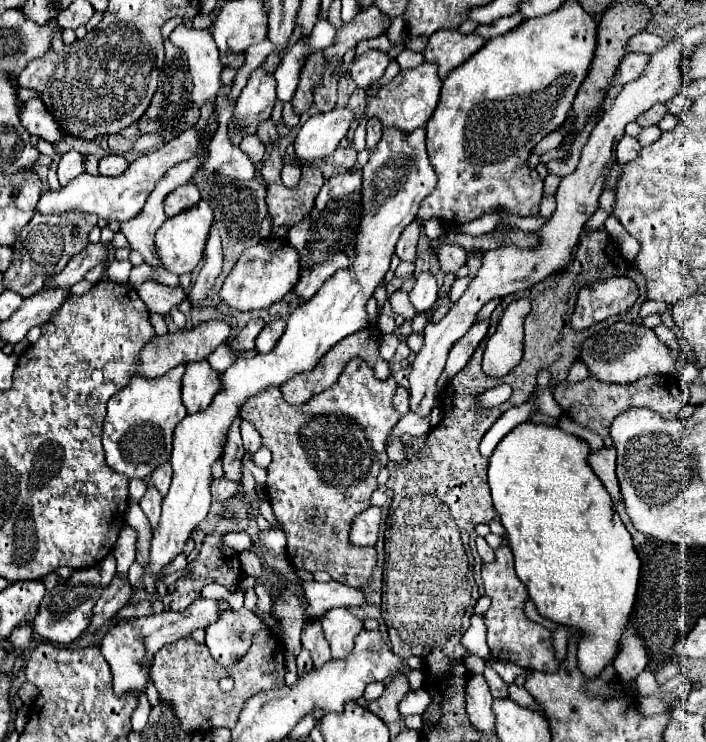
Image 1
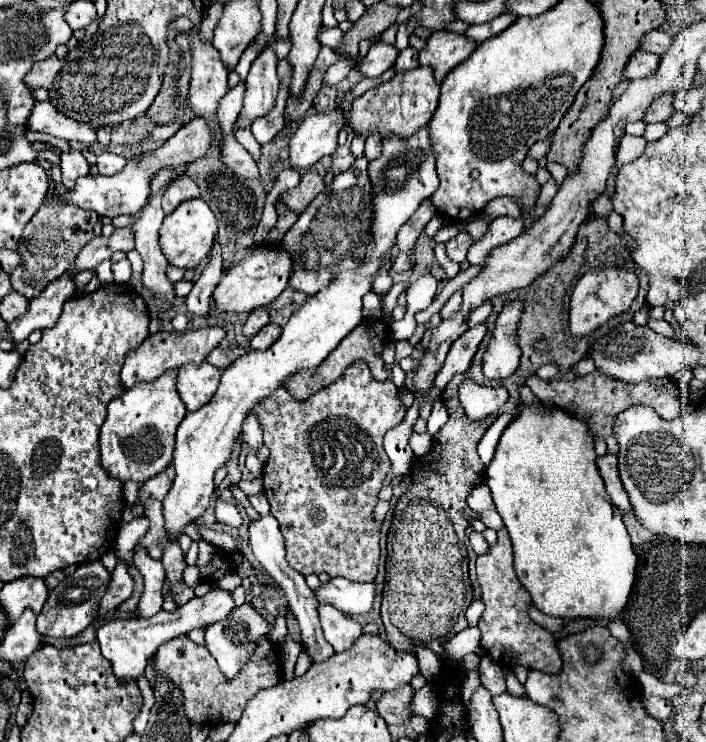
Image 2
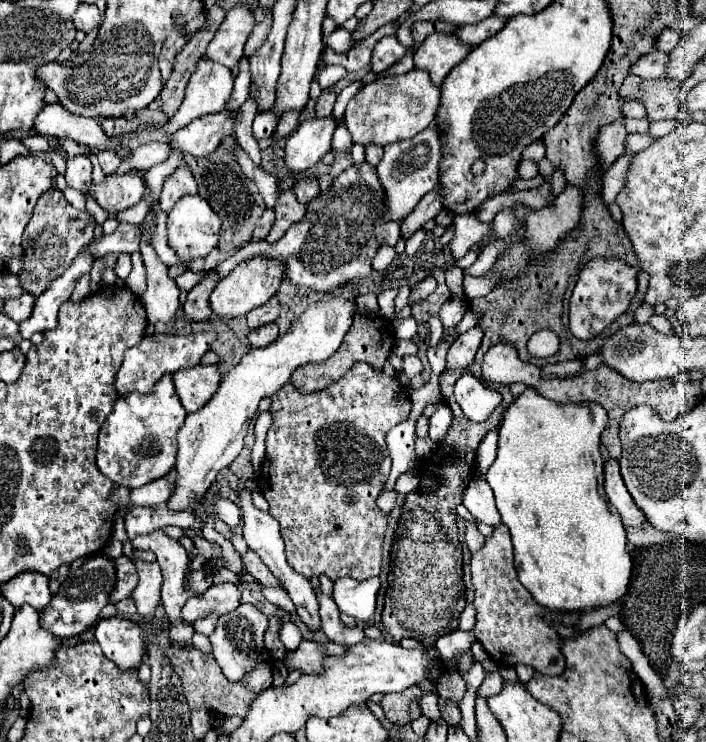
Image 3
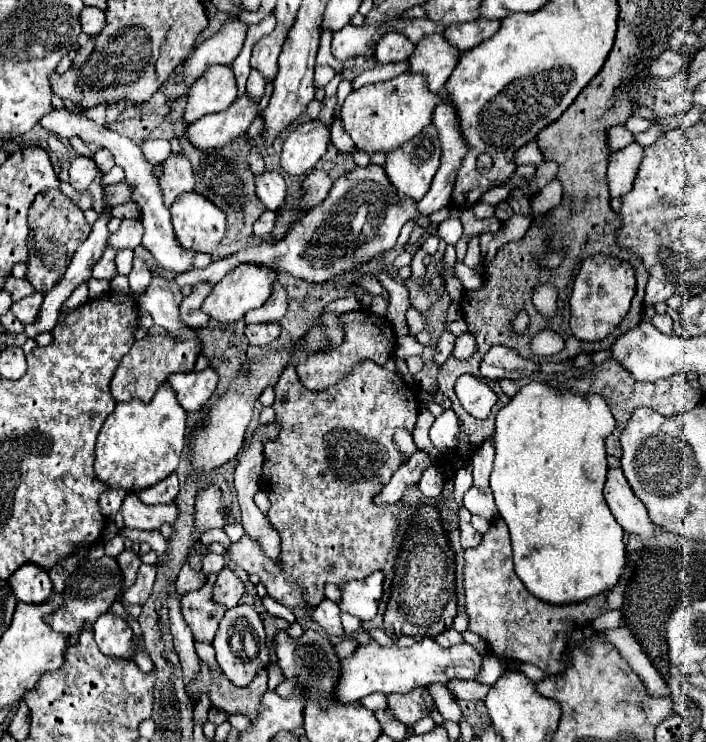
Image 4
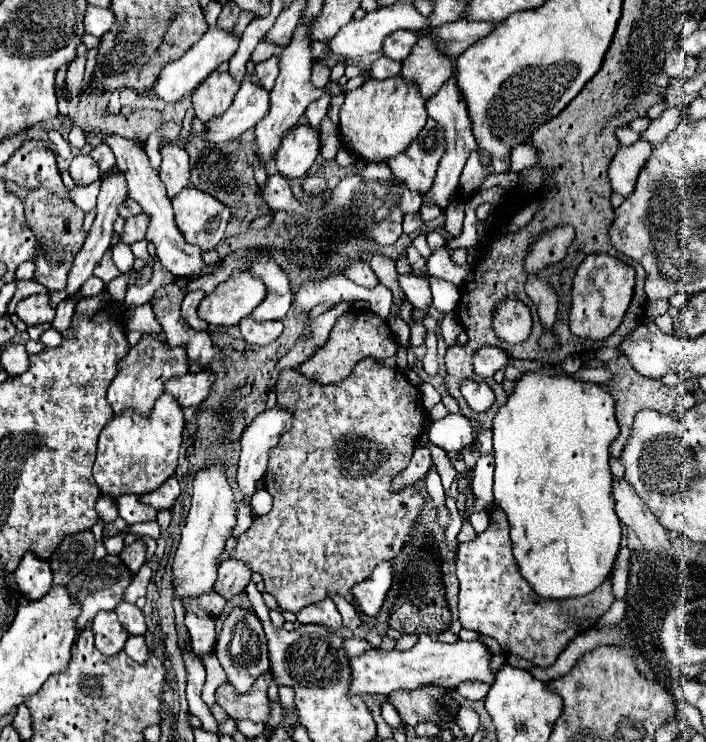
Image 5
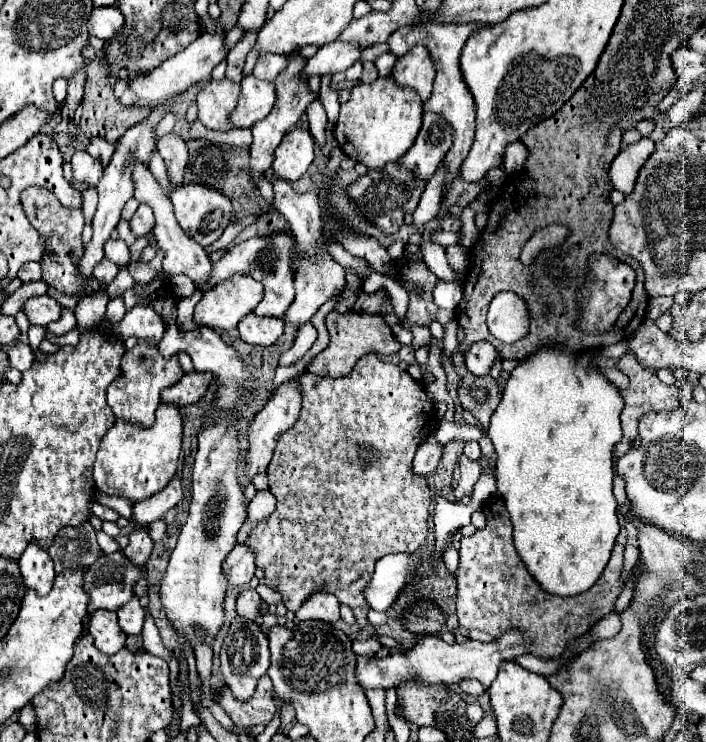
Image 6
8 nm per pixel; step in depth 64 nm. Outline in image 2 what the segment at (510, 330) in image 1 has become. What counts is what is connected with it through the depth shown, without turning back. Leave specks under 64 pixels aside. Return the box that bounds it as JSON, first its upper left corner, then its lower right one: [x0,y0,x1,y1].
[482,304,522,380]

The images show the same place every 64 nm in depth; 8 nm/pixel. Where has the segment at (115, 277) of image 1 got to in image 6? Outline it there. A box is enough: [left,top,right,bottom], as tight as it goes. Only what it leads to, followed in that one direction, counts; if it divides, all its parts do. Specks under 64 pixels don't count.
[104,238,130,266]

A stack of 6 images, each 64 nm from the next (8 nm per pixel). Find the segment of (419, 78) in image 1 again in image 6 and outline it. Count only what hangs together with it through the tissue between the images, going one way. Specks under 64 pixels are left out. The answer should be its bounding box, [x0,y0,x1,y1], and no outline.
[334,78,422,170]

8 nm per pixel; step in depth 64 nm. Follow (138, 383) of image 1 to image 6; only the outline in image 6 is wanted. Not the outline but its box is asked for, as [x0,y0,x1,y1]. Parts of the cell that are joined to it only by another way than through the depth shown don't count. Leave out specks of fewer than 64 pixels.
[94,404,182,502]

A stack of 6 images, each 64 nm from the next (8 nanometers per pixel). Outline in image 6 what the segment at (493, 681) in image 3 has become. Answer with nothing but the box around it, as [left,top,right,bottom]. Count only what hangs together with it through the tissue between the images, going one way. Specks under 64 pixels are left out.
[460,680,486,696]

